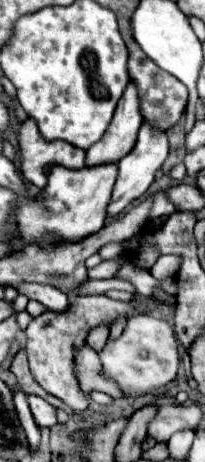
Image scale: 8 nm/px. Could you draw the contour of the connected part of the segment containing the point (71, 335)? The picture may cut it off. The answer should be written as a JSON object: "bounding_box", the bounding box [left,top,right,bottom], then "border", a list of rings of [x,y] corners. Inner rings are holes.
{"bounding_box":[24,296,146,412],"border":[[[78,296],[78,298],[72,298],[68,310],[64,310],[64,312],[46,310],[38,318],[34,318],[30,322],[30,326],[26,328],[26,346],[24,348],[28,354],[30,370],[32,370],[34,378],[38,380],[38,384],[44,390],[48,390],[50,394],[64,400],[68,406],[72,406],[74,412],[86,410],[88,396],[80,390],[78,380],[74,378],[74,372],[72,372],[76,350],[86,344],[86,334],[90,328],[94,328],[102,322],[112,324],[120,314],[126,314],[130,318],[134,314],[140,314],[142,310],[146,310],[146,306],[142,306],[138,302],[116,302],[106,296]]]}

